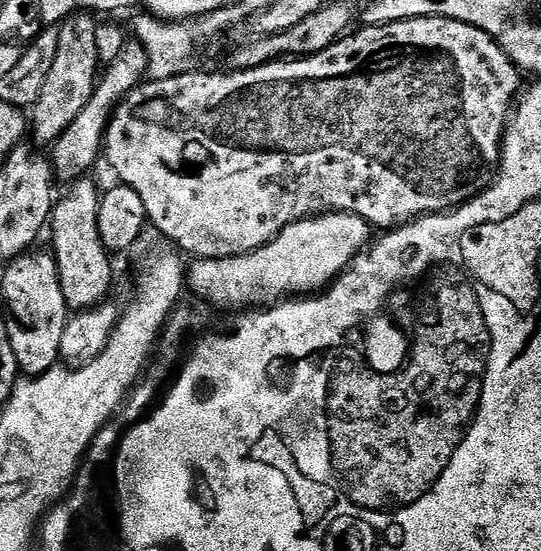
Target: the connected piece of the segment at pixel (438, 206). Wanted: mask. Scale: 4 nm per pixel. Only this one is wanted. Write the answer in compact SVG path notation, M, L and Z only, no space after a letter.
M446 17L403 19L402 21L394 21L393 23L380 23L377 27L361 26L359 30L360 32L357 35L352 35L353 33L345 34L334 45L326 48L325 51L320 51L316 55L307 57L296 57L291 61L263 63L261 67L251 67L245 71L232 69L229 70L229 75L207 75L204 69L197 69L187 71L184 75L175 75L169 79L145 81L139 87L135 87L135 89L128 92L127 97L116 108L116 114L112 116L111 121L108 123L108 131L104 134L103 158L106 160L106 163L108 159L113 173L120 178L117 180L123 186L134 189L134 193L138 193L138 197L142 197L142 205L146 205L148 223L151 226L156 226L168 238L167 242L169 244L175 245L185 256L191 257L193 260L229 259L235 255L245 255L251 251L257 251L258 248L266 246L269 241L276 238L276 234L286 225L297 223L299 219L309 219L311 215L322 215L329 211L349 211L350 214L365 219L373 228L379 229L379 227L384 227L380 229L395 229L404 226L405 223L411 223L413 219L418 219L422 215L443 215L445 211L455 211L463 203L469 203L490 182L490 174L488 175L488 171L484 167L495 168L499 164L500 145L504 137L504 129L510 118L510 112L513 110L514 104L517 102L518 96L522 91L522 86L520 87L520 78L522 78L520 68L512 64L510 57L506 57L506 53L498 46L495 39L482 29L478 29L474 25L466 25L462 21L447 19Z

